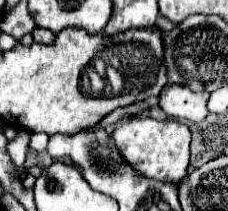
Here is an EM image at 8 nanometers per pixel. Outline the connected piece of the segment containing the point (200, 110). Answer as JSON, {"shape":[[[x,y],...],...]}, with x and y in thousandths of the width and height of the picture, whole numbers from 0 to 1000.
{"shape":[[[741,403],[741,422],[697,450],[697,507],[741,555],[882,583],[917,536],[908,469],[917,469],[917,441],[846,441],[820,412]]]}

